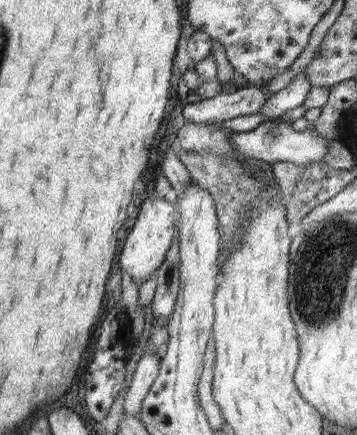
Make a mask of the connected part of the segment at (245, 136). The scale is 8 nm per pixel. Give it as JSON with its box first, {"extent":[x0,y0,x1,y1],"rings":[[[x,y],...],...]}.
{"extent":[230,120,331,167],"rings":[[[268,120],[259,124],[257,128],[247,132],[233,132],[230,135],[232,147],[241,157],[257,159],[273,164],[277,161],[291,161],[298,167],[308,167],[312,162],[322,161],[328,152],[331,139],[321,137],[312,130],[296,131],[287,125]]]}

